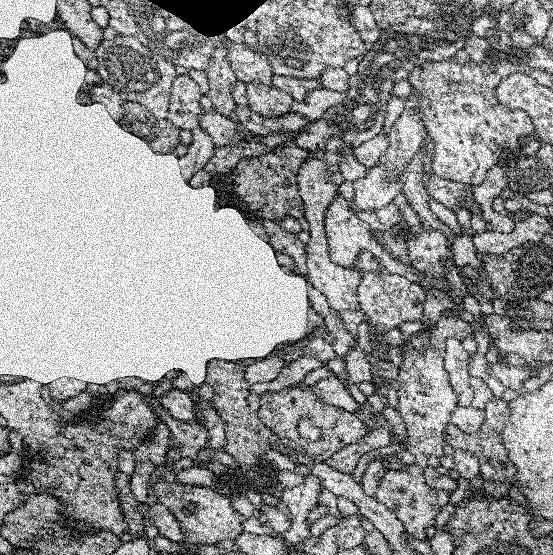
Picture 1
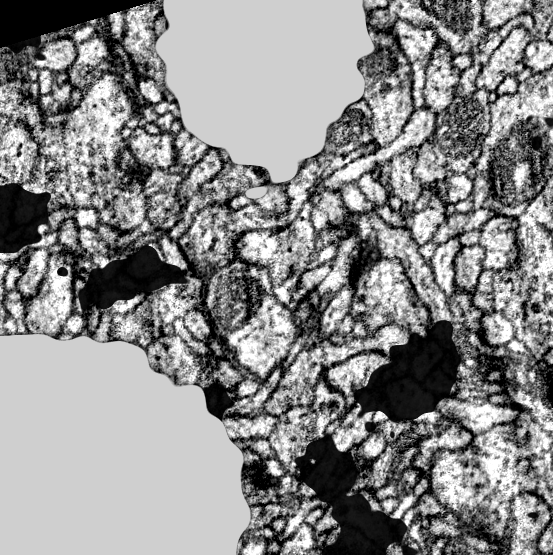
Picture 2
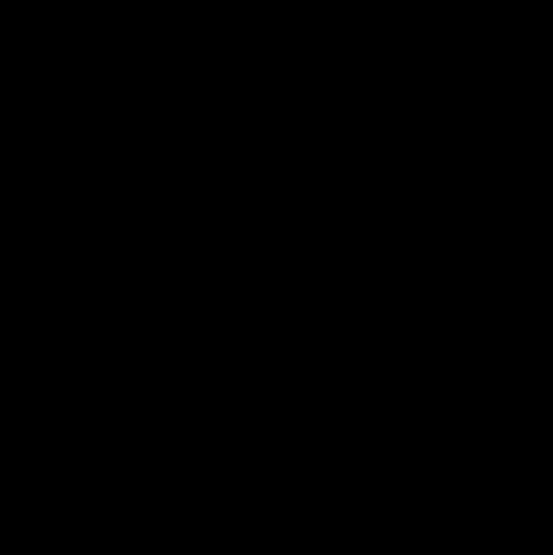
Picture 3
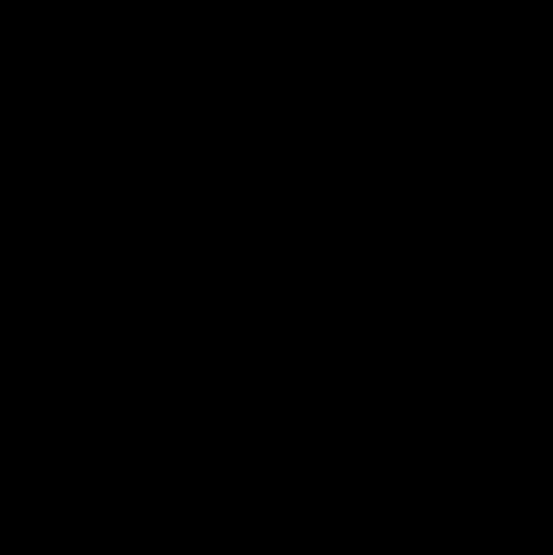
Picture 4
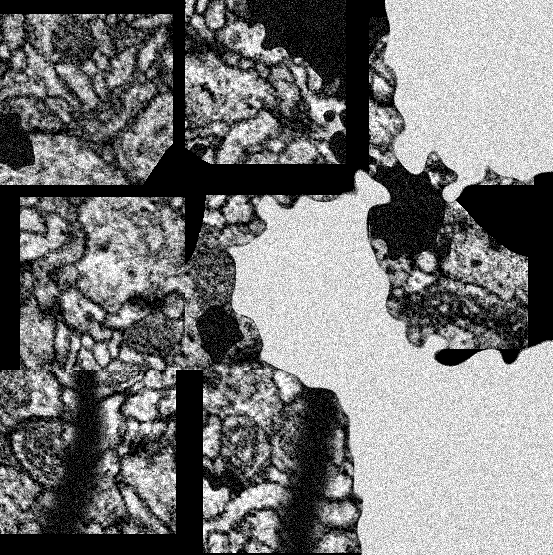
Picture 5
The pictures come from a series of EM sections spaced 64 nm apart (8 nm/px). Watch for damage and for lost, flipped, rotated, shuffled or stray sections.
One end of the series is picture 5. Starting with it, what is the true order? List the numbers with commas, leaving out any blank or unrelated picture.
5, 1, 2

